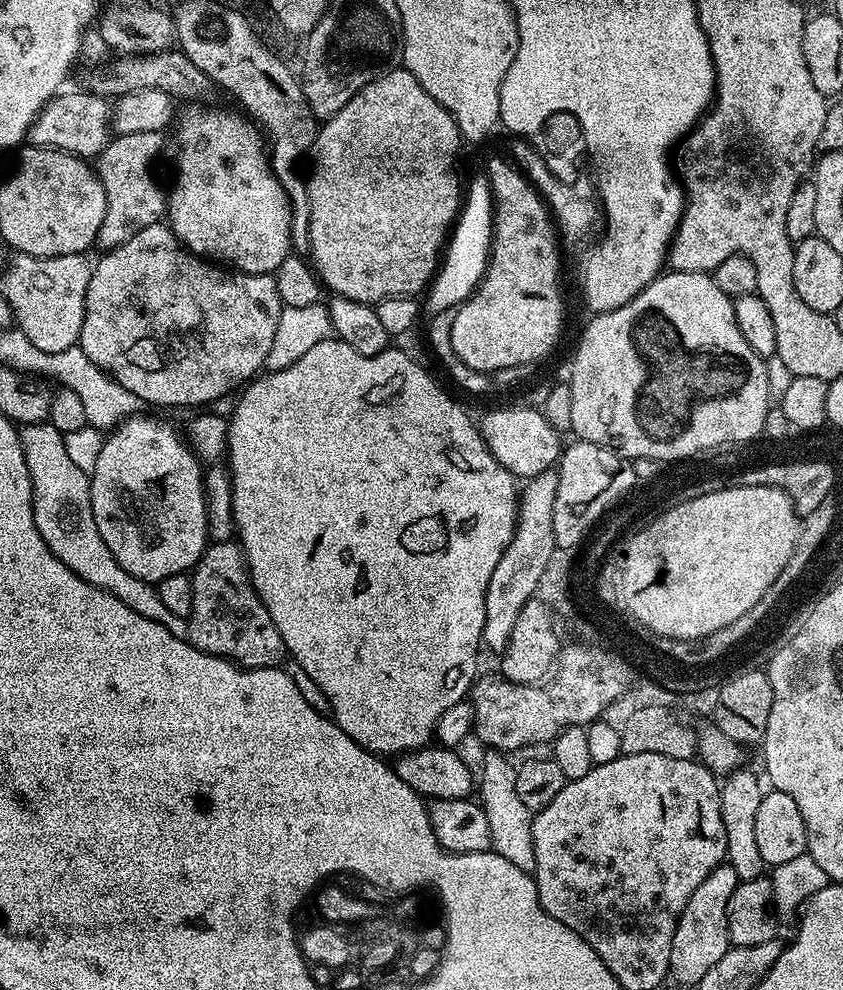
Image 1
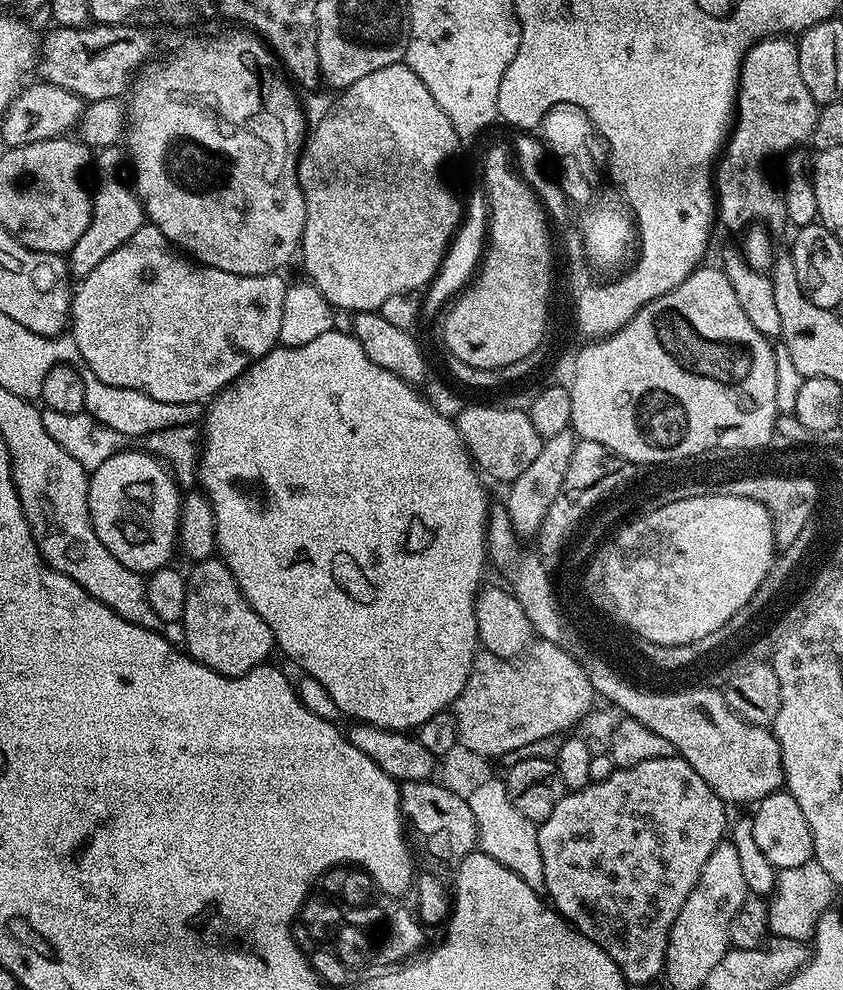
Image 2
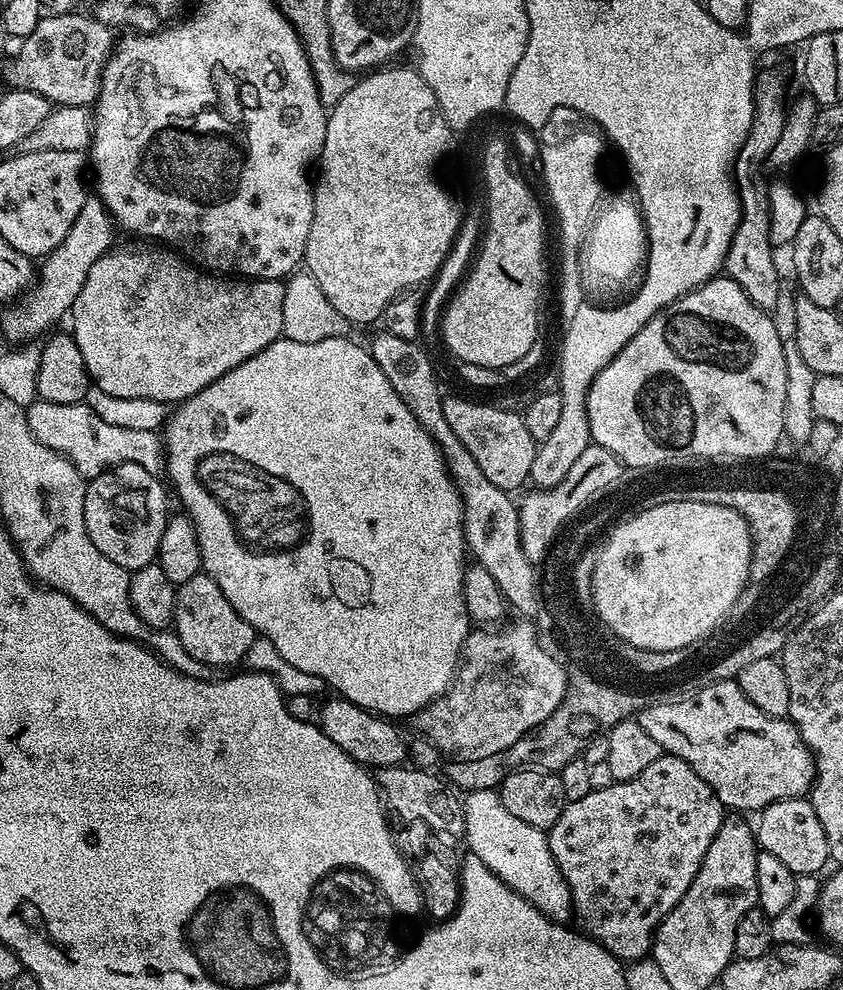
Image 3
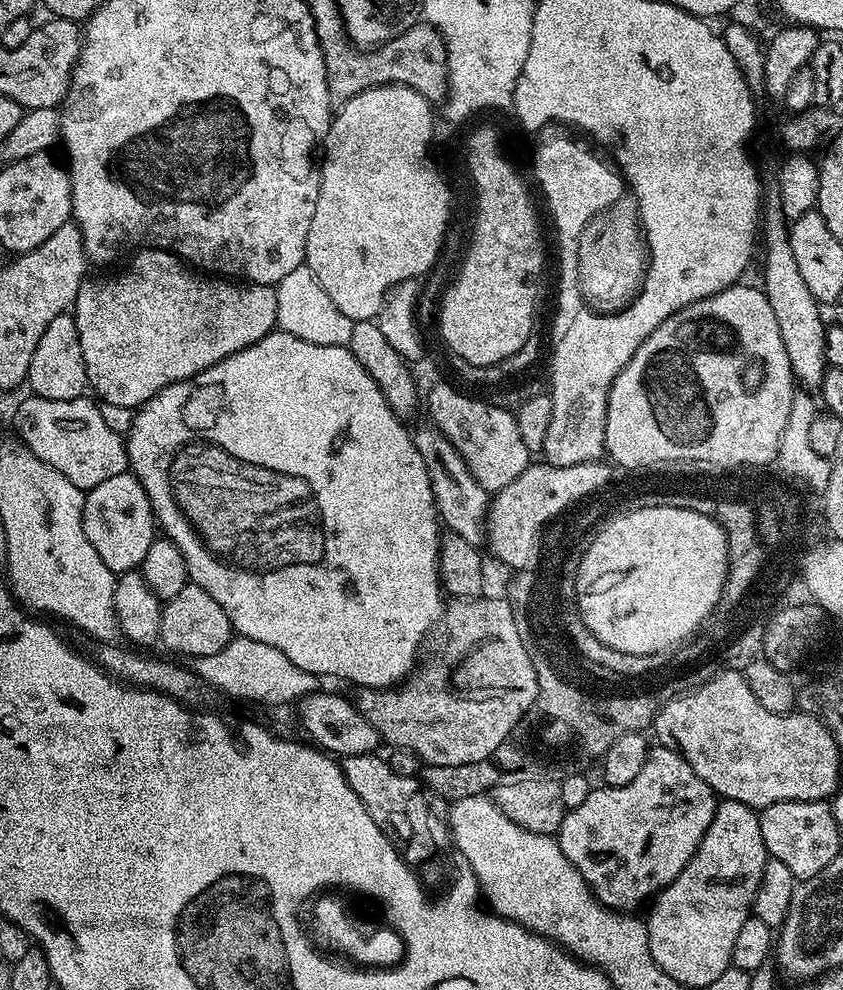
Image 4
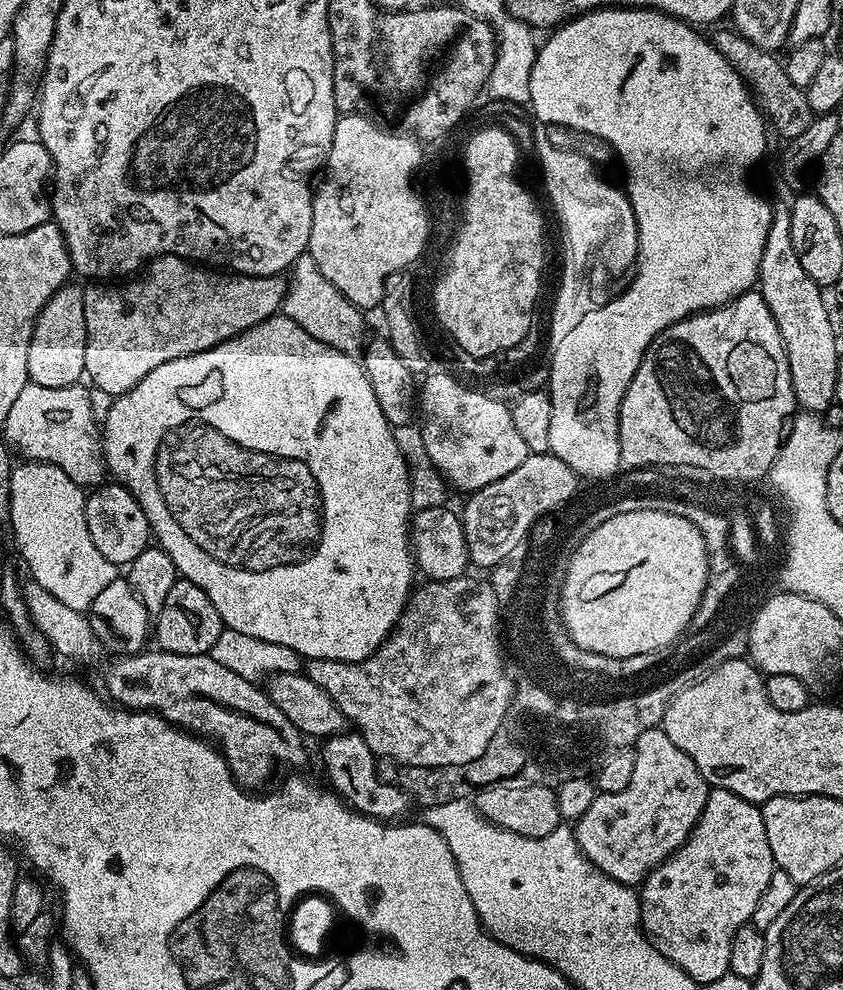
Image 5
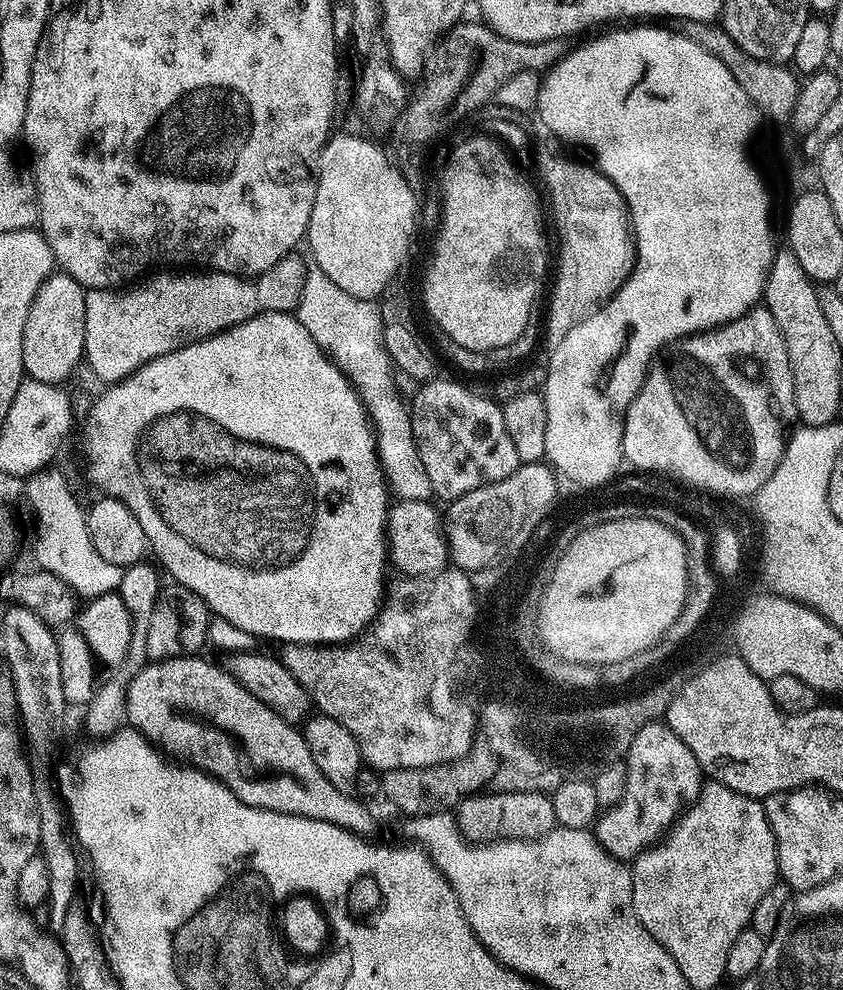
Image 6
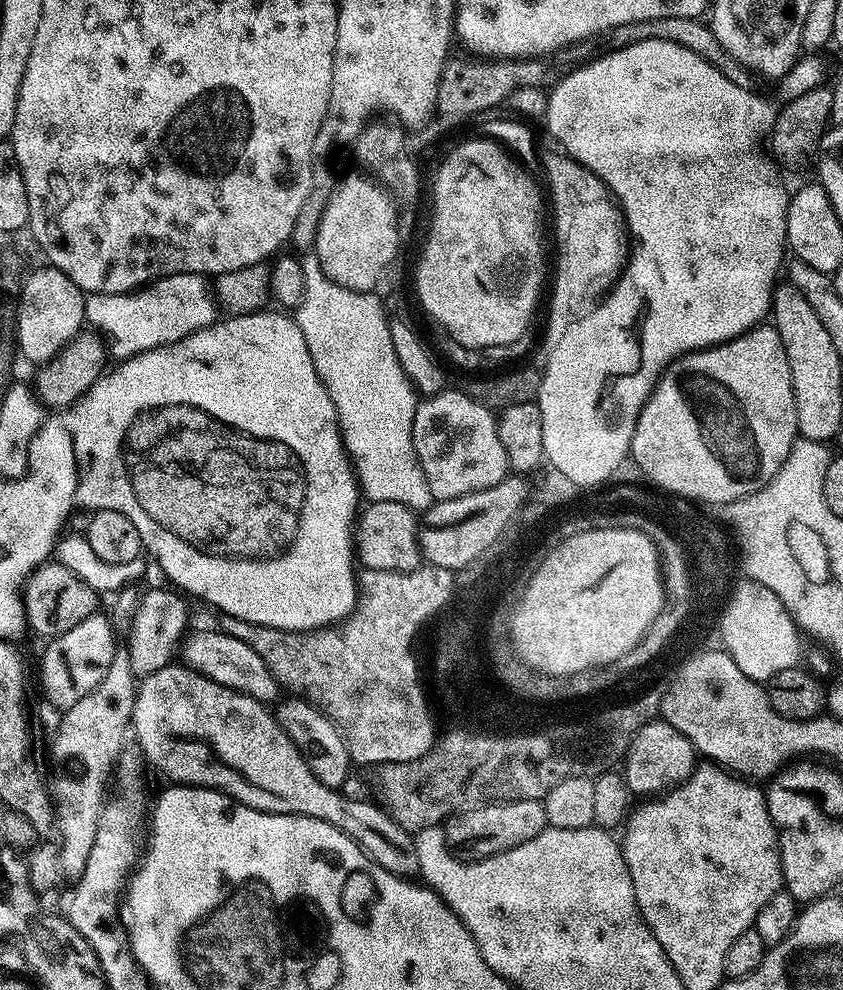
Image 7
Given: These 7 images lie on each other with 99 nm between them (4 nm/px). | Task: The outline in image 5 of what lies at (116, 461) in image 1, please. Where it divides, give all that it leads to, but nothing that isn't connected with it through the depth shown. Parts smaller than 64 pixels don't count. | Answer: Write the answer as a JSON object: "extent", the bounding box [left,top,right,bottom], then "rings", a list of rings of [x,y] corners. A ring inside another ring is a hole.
{"extent":[84,482,150,566],"rings":[[[105,482],[95,490],[87,493],[84,501],[86,514],[86,530],[90,530],[90,538],[94,546],[98,546],[98,554],[117,566],[129,566],[144,548],[150,544],[148,519],[142,506],[134,498],[128,488],[115,482]]]}

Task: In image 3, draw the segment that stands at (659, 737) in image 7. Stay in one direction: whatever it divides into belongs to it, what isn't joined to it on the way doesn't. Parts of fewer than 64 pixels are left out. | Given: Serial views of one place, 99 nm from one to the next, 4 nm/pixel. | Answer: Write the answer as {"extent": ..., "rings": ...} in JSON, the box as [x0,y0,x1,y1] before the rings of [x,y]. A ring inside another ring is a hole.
{"extent":[546,754,726,962],"rings":[[[667,754],[660,756],[658,762],[650,762],[650,766],[646,766],[646,770],[642,770],[642,774],[638,774],[634,778],[608,782],[605,788],[593,787],[592,792],[586,794],[586,798],[567,801],[558,822],[554,822],[554,826],[547,829],[546,835],[550,854],[572,895],[575,919],[577,921],[580,919],[584,923],[583,931],[593,940],[599,940],[602,947],[621,962],[645,959],[652,951],[652,938],[656,935],[656,927],[664,921],[666,914],[678,904],[682,894],[686,894],[686,890],[690,890],[690,882],[694,882],[694,874],[698,874],[698,870],[702,866],[702,858],[706,858],[706,850],[710,850],[710,842],[714,842],[714,834],[718,834],[725,819],[726,809],[714,794],[714,790],[710,790],[710,786],[706,782],[702,782],[702,778],[698,778],[698,774],[694,774],[694,770],[686,762],[682,762],[682,758]]]}

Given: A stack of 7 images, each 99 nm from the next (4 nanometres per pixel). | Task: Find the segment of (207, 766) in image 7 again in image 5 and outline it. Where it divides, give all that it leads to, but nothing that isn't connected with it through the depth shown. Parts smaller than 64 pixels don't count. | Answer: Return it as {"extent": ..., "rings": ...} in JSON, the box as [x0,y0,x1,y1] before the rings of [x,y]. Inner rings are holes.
{"extent":[107,650,305,790],"rings":[[[145,650],[143,652],[133,652],[124,654],[119,657],[117,664],[112,664],[108,668],[108,692],[107,695],[113,701],[119,702],[123,707],[137,712],[155,711],[156,715],[167,720],[169,724],[175,724],[177,728],[185,729],[192,733],[193,736],[199,736],[213,745],[218,746],[219,751],[224,757],[224,761],[228,764],[228,768],[232,771],[232,777],[235,778],[237,784],[245,790],[260,790],[265,787],[264,783],[272,776],[276,764],[300,764],[304,760],[304,743],[305,737],[296,729],[294,722],[290,722],[290,718],[286,718],[286,714],[282,714],[282,710],[278,710],[278,706],[274,706],[274,702],[268,696],[267,691],[259,683],[242,678],[242,674],[234,674],[234,670],[230,670],[230,666],[222,666],[222,662],[218,662],[210,654],[170,654],[169,652],[161,652],[159,650]]]}

